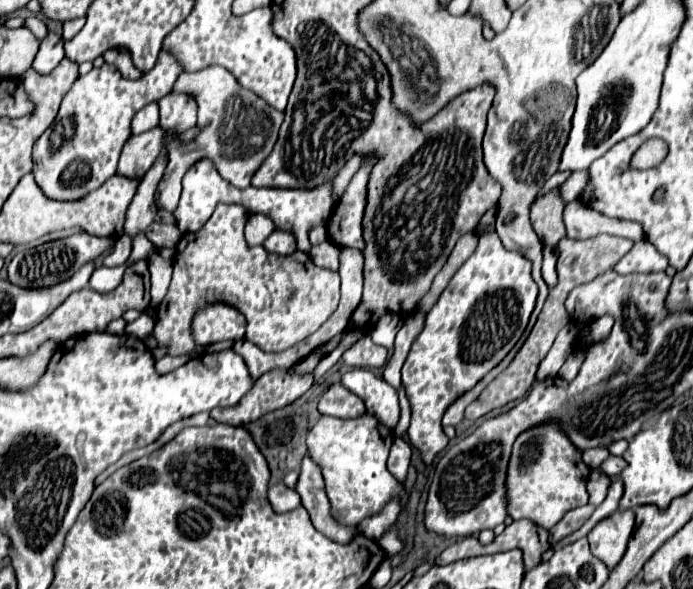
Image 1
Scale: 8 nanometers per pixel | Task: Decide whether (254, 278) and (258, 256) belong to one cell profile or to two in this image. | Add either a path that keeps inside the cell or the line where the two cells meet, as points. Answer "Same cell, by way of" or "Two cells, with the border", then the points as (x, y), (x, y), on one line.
Same cell, by way of (257, 267)

